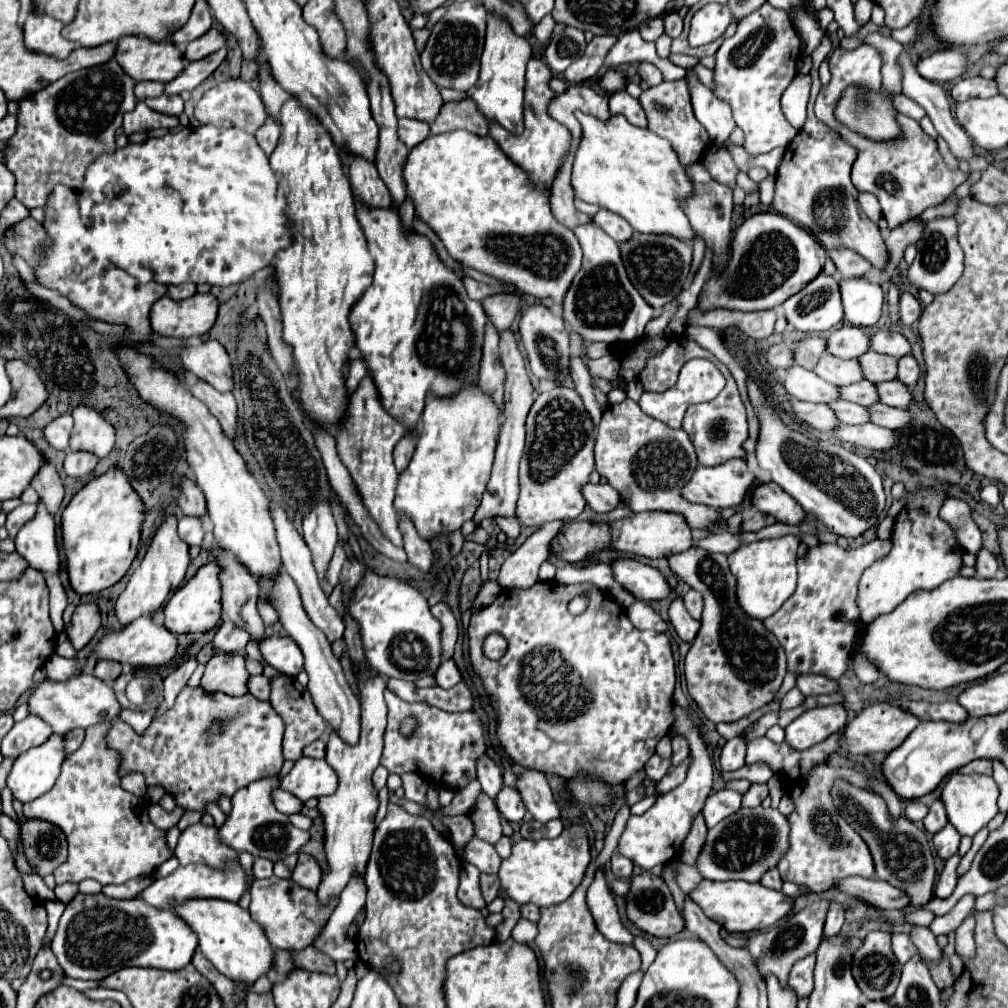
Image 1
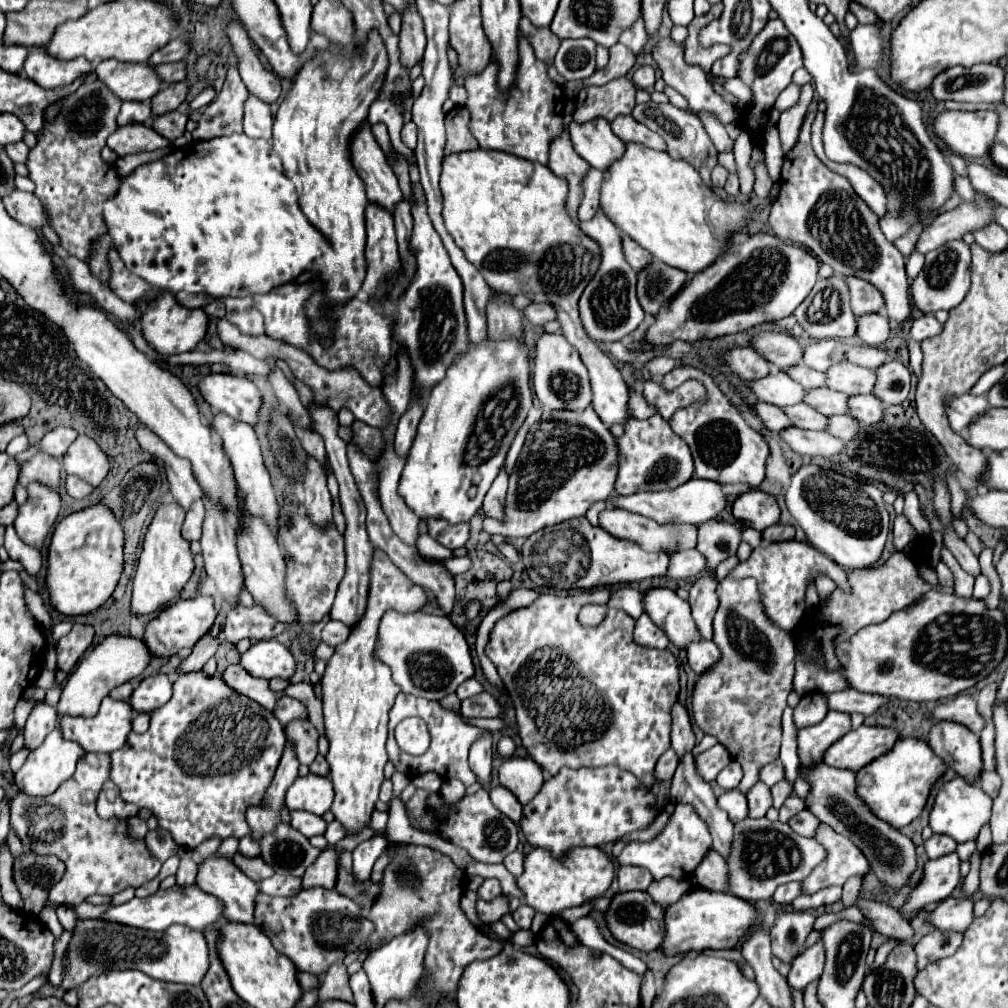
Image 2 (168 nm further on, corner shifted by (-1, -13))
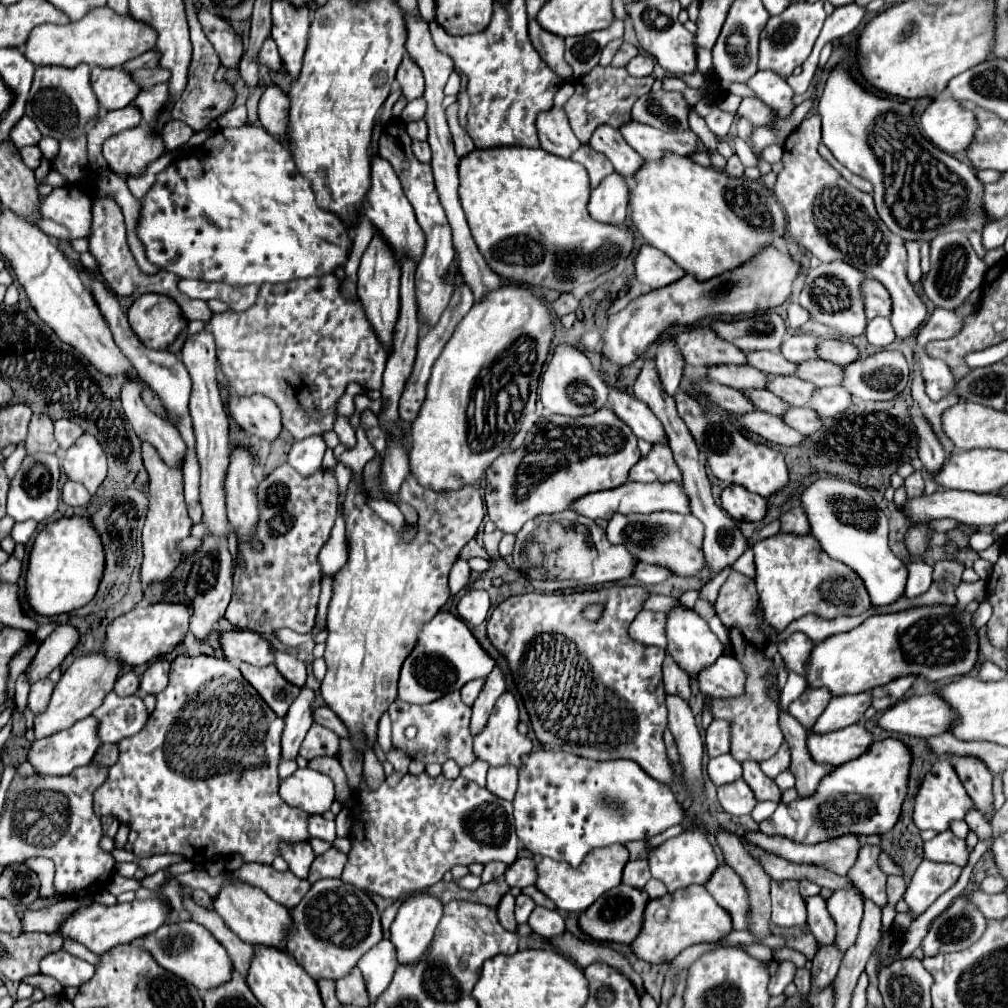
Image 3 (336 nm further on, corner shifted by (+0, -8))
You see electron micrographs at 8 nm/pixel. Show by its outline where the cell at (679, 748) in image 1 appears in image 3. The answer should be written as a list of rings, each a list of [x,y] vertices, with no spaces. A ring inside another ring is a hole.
[[[669,655],[665,657],[665,663],[663,663],[663,683],[665,683],[667,695],[677,695],[677,697],[681,697],[685,701],[691,699],[689,675]]]

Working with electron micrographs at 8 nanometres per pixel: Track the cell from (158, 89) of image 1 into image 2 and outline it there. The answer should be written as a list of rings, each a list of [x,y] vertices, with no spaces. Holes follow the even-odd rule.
[[[144,102],[122,104],[116,122],[118,122],[118,126],[124,126],[124,124],[142,124],[142,122],[150,120],[150,112],[152,112],[150,104],[148,104],[148,112],[146,112],[146,104]]]

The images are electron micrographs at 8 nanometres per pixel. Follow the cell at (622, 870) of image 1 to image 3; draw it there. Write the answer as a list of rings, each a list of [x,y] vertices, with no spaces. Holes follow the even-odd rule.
[[[631,859],[631,861],[627,861],[627,865],[623,869],[621,883],[637,887],[637,889],[643,889],[649,879],[651,879],[651,871],[649,871],[649,865],[647,865],[645,859]]]

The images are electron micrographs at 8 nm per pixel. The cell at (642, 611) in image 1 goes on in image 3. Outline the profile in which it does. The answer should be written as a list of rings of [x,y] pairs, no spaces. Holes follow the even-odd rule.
[[[639,611],[639,615],[629,625],[629,635],[633,641],[637,641],[641,645],[655,645],[655,647],[663,649],[667,645],[665,613]]]

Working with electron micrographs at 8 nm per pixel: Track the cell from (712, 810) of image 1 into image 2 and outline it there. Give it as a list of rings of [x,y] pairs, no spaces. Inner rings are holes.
[[[738,788],[728,790],[722,796],[718,796],[718,806],[728,812],[728,816],[730,816],[732,822],[740,822],[740,820],[744,820],[748,816],[746,796]]]

